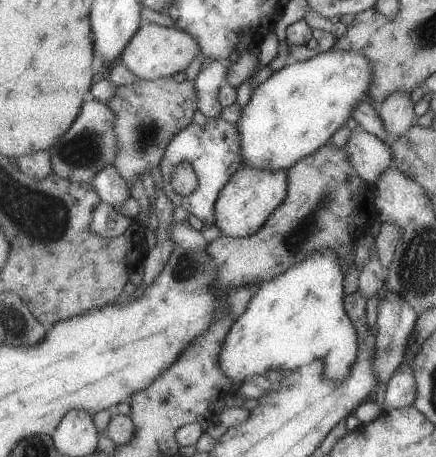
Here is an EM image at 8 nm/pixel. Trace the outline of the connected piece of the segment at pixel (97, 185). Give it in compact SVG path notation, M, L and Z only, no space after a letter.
M114 165L103 168L90 181L102 201L115 209L120 208L130 198L129 184L119 175Z

